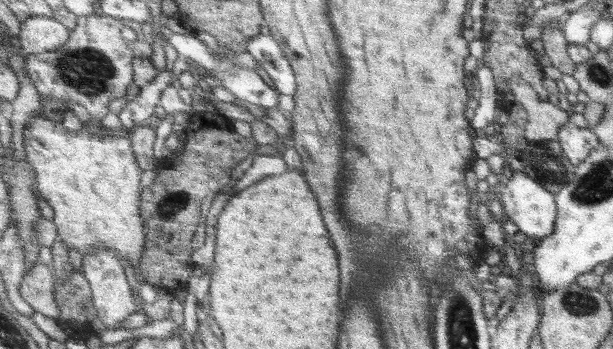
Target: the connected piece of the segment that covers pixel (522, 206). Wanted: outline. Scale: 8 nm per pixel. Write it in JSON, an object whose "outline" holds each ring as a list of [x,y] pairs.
{"outline":[[[513,170],[511,178],[505,180],[504,185],[500,202],[506,216],[515,222],[519,230],[533,239],[545,238],[553,234],[557,216],[555,195],[518,170]]]}

